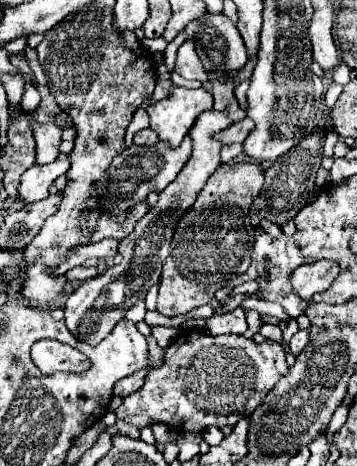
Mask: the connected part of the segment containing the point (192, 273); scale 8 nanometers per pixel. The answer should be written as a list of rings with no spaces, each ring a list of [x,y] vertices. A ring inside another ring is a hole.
[[[254,161],[236,165],[220,165],[206,181],[196,203],[176,223],[172,237],[172,253],[162,267],[162,285],[156,303],[156,311],[168,319],[186,315],[188,311],[202,307],[210,297],[228,285],[234,277],[240,277],[250,267],[250,251],[254,245],[248,209],[260,195],[264,185],[264,169]]]

